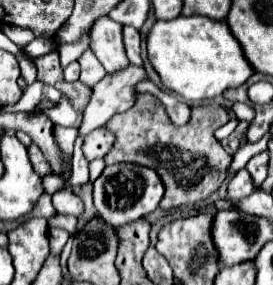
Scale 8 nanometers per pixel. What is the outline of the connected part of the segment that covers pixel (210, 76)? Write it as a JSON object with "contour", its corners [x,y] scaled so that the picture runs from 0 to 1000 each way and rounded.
{"contour":[[[652,56],[637,70],[593,77],[579,70],[535,133],[542,154],[542,211],[564,232],[564,246],[586,267],[586,288],[601,309],[659,330],[681,358],[740,358],[777,351],[806,337],[828,309],[864,309],[908,281],[908,267],[930,253],[908,211],[894,211],[886,168],[872,140],[850,126],[828,77],[791,77],[762,56]]]}

